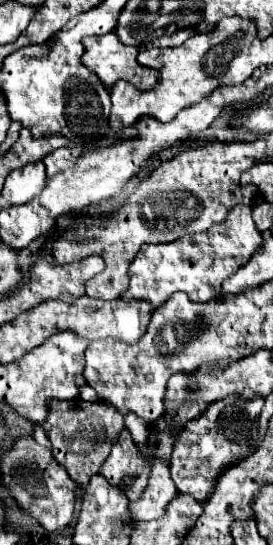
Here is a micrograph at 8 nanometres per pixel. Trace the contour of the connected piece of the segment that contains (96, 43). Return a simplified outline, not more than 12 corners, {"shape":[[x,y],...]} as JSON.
{"shape":[[114,33],[86,37],[82,63],[112,89],[116,81],[140,91],[160,79],[136,61],[138,49]]}

